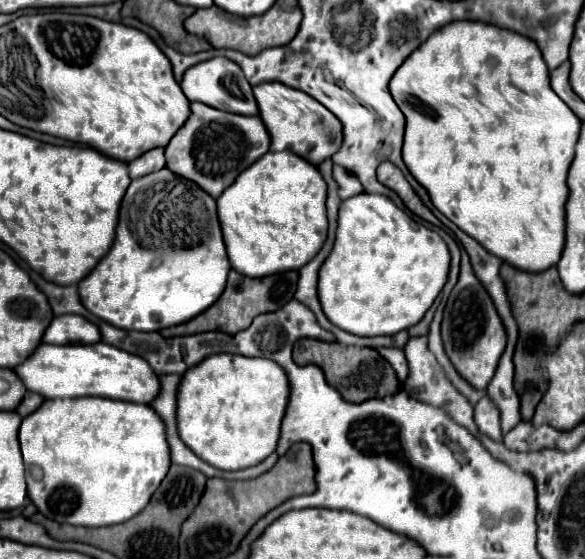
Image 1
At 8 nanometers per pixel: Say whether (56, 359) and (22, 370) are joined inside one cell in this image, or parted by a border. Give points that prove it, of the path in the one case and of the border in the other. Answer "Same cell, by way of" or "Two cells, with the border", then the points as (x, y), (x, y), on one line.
Same cell, by way of (38, 358)

